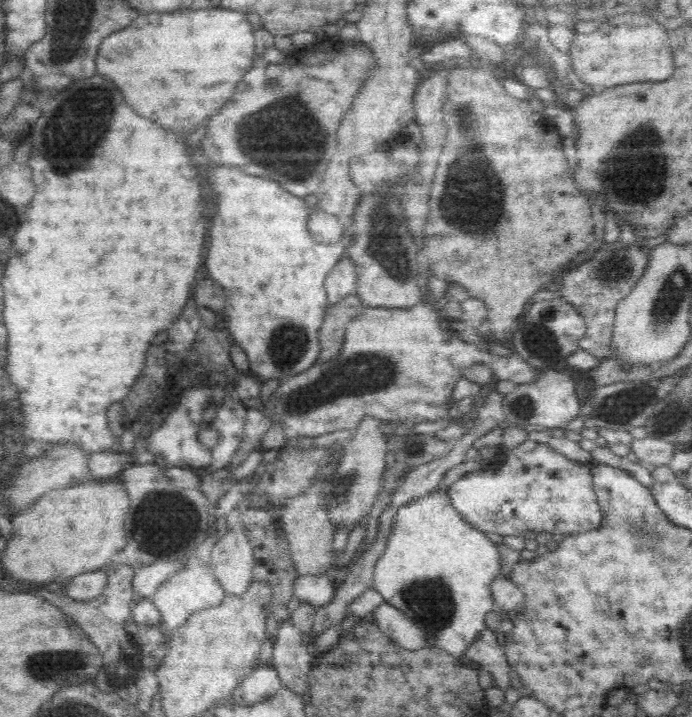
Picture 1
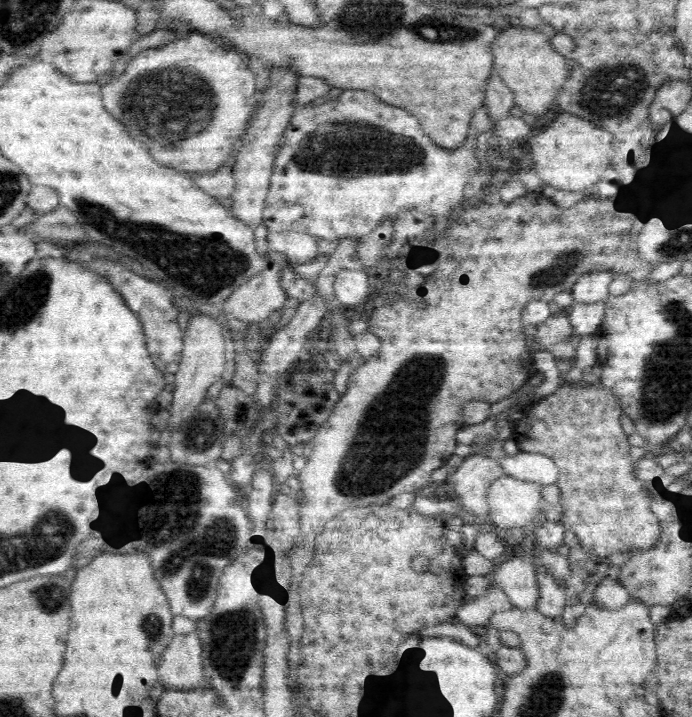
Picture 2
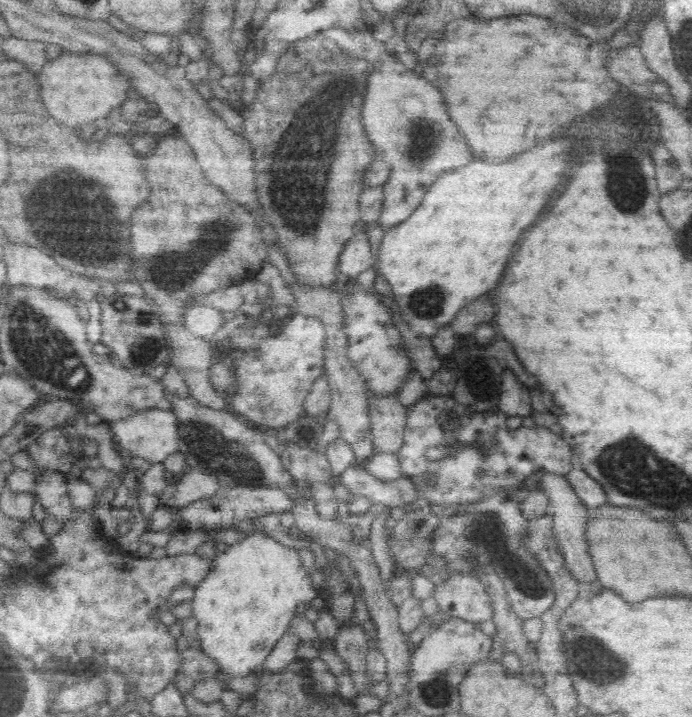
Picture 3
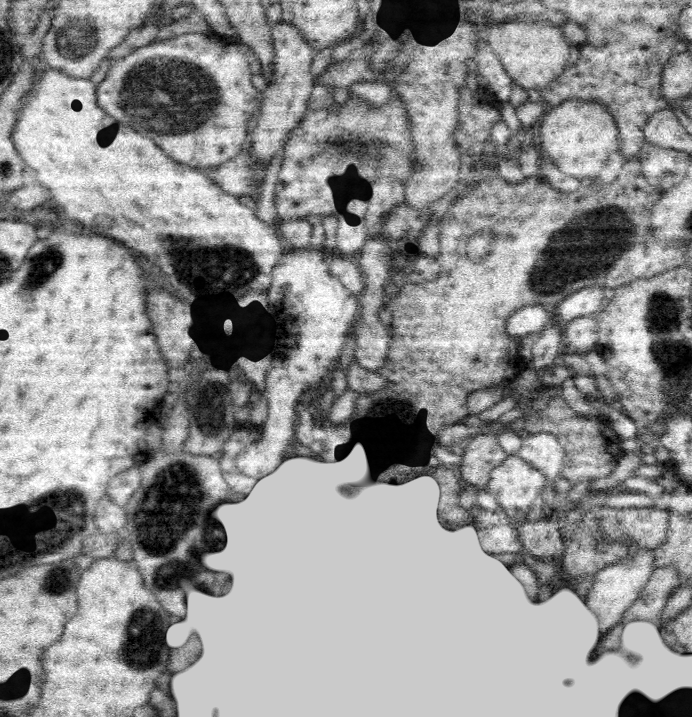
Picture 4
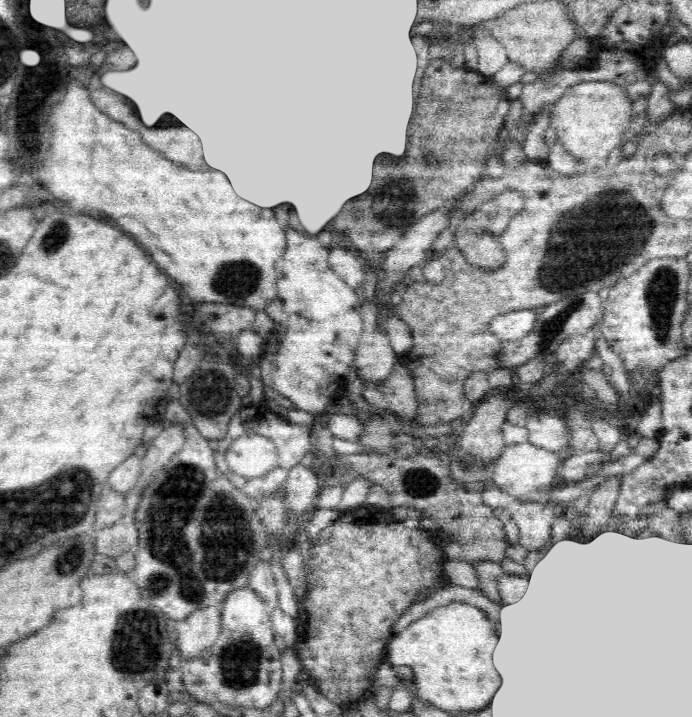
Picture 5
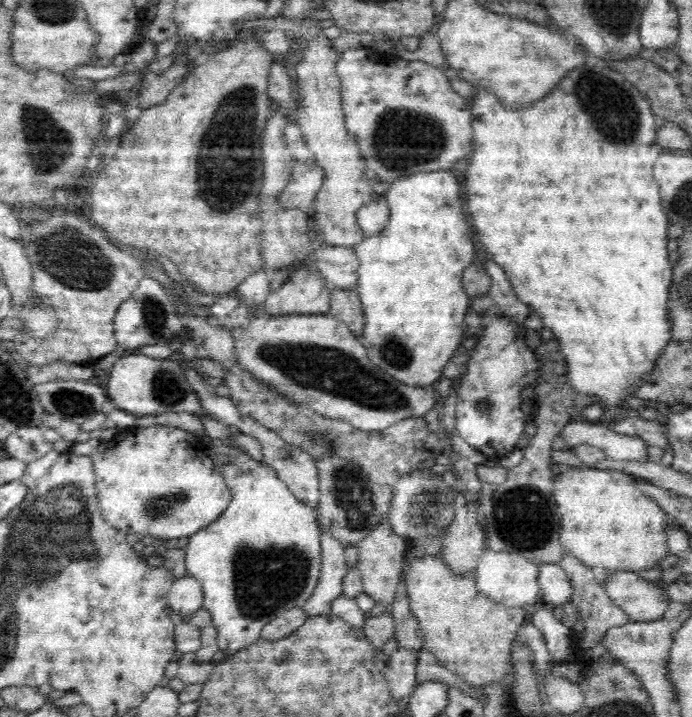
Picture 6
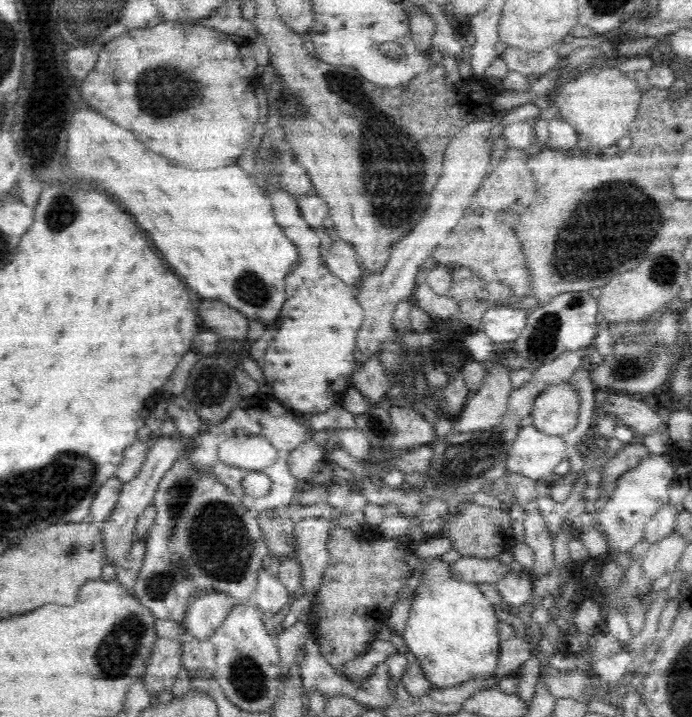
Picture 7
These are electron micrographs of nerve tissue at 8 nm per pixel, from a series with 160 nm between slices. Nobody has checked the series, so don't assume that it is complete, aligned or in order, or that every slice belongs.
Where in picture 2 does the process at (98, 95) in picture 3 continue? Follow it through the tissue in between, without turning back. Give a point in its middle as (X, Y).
(569, 153)

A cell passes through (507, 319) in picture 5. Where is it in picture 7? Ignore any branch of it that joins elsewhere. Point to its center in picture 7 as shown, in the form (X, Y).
(505, 325)

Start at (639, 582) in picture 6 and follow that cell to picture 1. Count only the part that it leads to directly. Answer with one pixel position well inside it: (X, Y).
(87, 586)

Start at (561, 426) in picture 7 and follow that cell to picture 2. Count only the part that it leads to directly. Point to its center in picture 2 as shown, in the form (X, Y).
(536, 469)

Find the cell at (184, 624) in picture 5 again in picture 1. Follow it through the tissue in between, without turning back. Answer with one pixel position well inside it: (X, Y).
(232, 560)

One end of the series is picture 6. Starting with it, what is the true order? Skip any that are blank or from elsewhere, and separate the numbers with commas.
6, 1, 3, 7, 5, 4, 2

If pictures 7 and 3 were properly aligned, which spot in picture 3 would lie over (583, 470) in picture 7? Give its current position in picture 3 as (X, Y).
(108, 470)

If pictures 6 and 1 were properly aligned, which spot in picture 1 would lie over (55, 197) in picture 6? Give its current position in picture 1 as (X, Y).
(636, 197)

